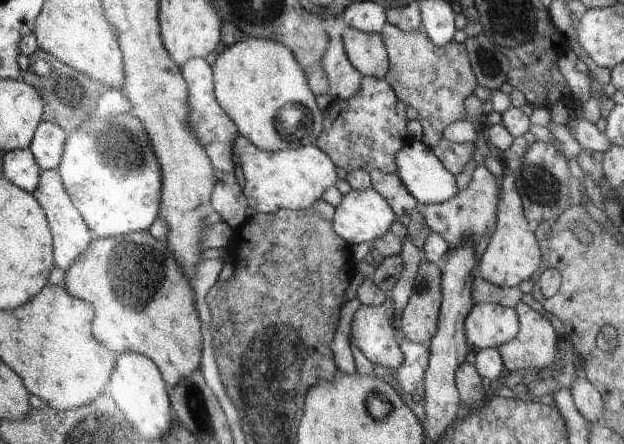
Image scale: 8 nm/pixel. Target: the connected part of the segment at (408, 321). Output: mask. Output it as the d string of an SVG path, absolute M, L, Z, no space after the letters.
M423 258L417 268L413 293L402 311L400 327L405 339L429 346L431 338L437 333L438 317L442 302L442 271L427 258Z

